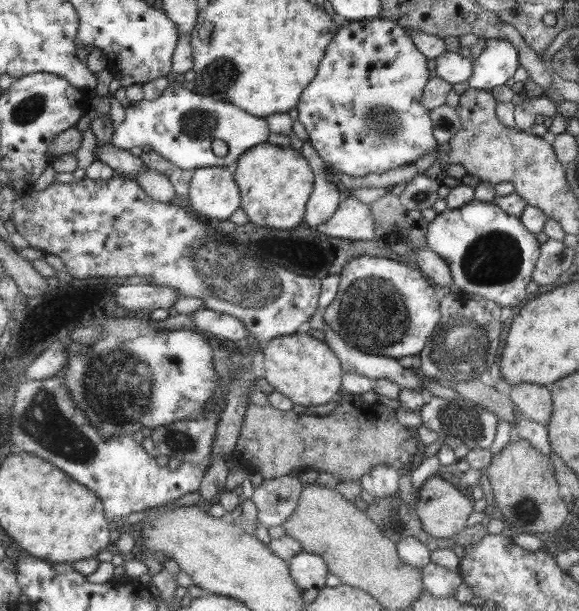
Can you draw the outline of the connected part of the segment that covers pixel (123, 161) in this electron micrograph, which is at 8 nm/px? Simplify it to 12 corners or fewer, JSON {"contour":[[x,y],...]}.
{"contour":[[98,146],[94,160],[133,178],[147,169],[135,151]]}

